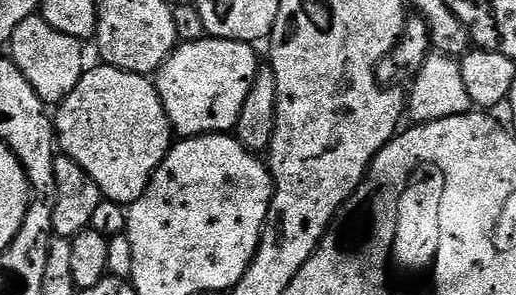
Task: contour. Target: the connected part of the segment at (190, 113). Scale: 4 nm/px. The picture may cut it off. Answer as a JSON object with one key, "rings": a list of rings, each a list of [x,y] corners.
{"rings":[[[204,38],[188,44],[180,43],[171,56],[160,66],[153,83],[159,91],[161,102],[165,106],[165,114],[169,118],[172,129],[180,137],[210,136],[227,134],[234,129],[241,114],[241,106],[245,106],[245,98],[249,98],[249,90],[261,67],[256,49],[250,44],[242,44],[239,40],[216,40]]]}

